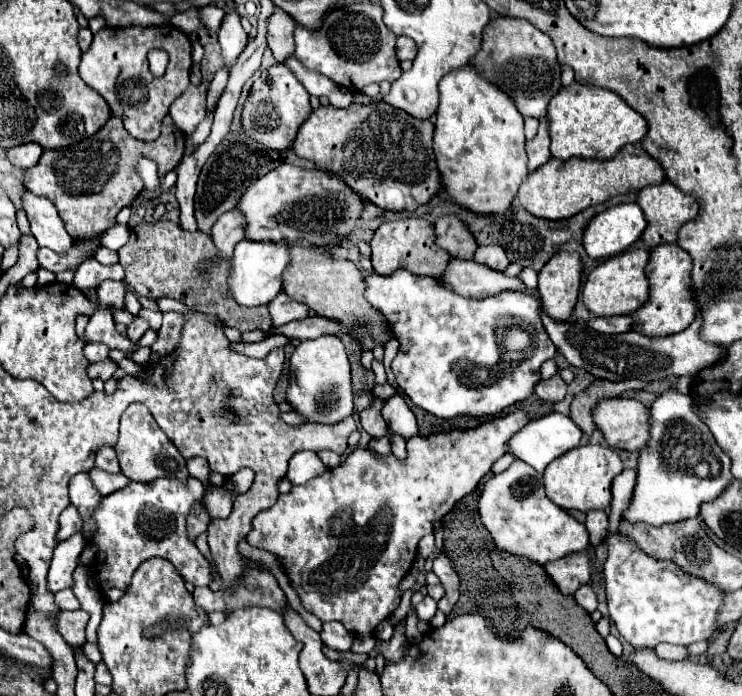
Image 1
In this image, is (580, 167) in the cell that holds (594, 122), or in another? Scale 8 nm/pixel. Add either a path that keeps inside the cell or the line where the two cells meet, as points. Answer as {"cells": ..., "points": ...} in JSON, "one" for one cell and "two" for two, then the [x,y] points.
{"cells":"two","points":[[551,157],[560,160],[569,160],[573,157],[609,160],[610,158],[613,158],[624,146],[630,144],[640,144]]}

